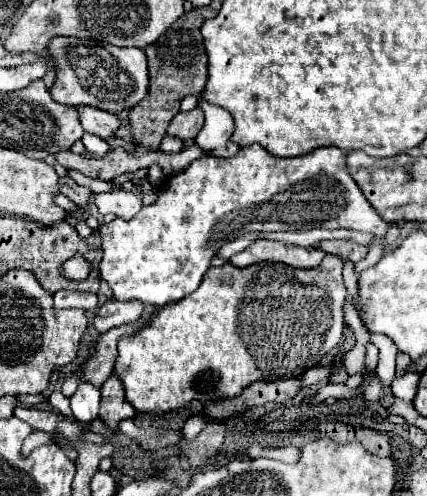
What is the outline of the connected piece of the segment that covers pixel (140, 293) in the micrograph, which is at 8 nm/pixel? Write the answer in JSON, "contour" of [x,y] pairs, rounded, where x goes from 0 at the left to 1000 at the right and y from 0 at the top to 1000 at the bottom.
{"contour":[[[607,290],[564,298],[560,310],[541,315],[541,319],[508,319],[508,315],[494,315],[494,310],[475,310],[471,319],[461,319],[457,327],[447,327],[447,335],[438,343],[429,343],[424,351],[410,351],[405,359],[396,359],[396,367],[386,371],[382,387],[372,387],[372,399],[368,399],[363,411],[335,415],[330,427],[316,440],[297,444],[297,448],[283,444],[283,440],[274,440],[274,444],[265,444],[255,452],[241,452],[232,460],[237,480],[241,480],[241,492],[237,492],[241,520],[237,520],[237,532],[232,532],[232,552],[237,552],[241,565],[251,565],[260,573],[265,597],[274,605],[321,601],[321,605],[330,605],[335,613],[349,613],[349,617],[386,617],[386,613],[429,605],[433,597],[443,597],[447,589],[457,589],[461,577],[471,573],[475,552],[489,544],[489,528],[504,516],[504,508],[532,484],[550,484],[550,480],[560,480],[560,476],[569,476],[578,468],[700,468],[700,464],[733,464],[733,460],[766,460],[766,464],[780,464],[780,460],[822,460],[822,464],[841,464],[841,468],[864,468],[874,476],[902,476],[906,448],[883,435],[883,427],[874,423],[874,415],[845,391],[845,383],[831,371],[831,363],[817,355],[813,335],[803,327],[808,327],[808,306],[794,302],[794,298],[785,298],[785,294],[742,298],[738,306],[724,306],[719,315],[696,315],[696,319],[644,319],[621,298],[607,298]]]}

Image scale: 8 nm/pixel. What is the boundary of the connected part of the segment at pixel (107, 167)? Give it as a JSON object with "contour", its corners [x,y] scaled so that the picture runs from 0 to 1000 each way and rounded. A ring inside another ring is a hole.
{"contour":[[[288,298],[255,302],[237,319],[199,315],[199,310],[171,310],[166,302],[148,302],[148,306],[133,310],[133,327],[148,339],[166,339],[166,343],[180,343],[199,355],[232,359],[232,363],[255,363],[255,367],[269,363],[274,355],[293,351],[293,347],[316,347],[316,343],[335,339],[330,323],[307,315]]]}

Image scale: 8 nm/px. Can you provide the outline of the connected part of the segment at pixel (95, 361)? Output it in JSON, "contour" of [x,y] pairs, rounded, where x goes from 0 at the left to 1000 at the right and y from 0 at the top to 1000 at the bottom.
{"contour":[[[340,629],[316,653],[288,653],[288,657],[260,661],[255,669],[237,673],[222,690],[222,710],[208,718],[208,726],[171,758],[162,758],[148,770],[143,790],[157,802],[166,802],[190,770],[208,770],[208,774],[237,782],[241,770],[265,754],[265,734],[274,726],[274,685],[283,677],[297,677],[297,673],[311,673],[316,665],[326,665],[349,645],[354,633],[358,629]]]}

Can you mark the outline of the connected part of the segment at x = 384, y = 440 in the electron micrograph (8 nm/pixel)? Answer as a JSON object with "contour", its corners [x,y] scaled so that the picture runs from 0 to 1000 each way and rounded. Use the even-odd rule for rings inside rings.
{"contour":[[[864,867],[864,875],[845,875],[845,895],[869,911],[869,915],[883,915],[883,919],[902,919],[911,923],[916,919],[916,879],[911,875],[897,875],[897,871],[874,871]]]}

